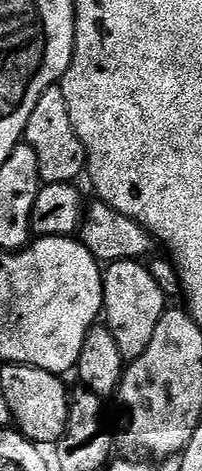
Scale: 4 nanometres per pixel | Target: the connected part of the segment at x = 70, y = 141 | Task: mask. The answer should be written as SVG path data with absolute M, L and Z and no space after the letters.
M58 85L46 89L46 93L38 97L38 105L34 105L30 121L26 121L23 142L38 153L40 177L44 183L76 183L79 175L83 176L88 170L86 145L82 145L82 137L78 137L70 121L70 108L66 106L66 97Z

